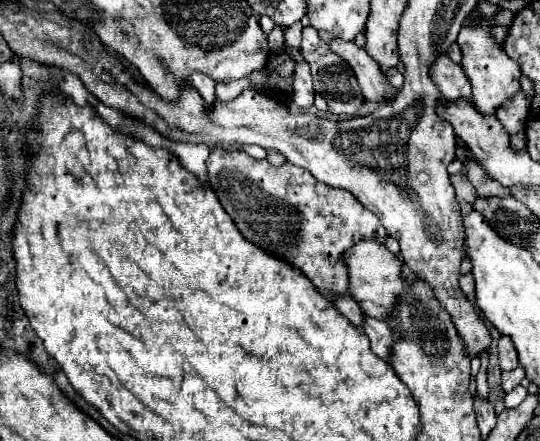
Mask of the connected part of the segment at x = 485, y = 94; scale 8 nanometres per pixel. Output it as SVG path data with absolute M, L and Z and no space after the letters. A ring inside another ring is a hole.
M480 21L478 29L470 29L468 25L464 25L460 35L458 35L458 45L462 49L462 69L464 69L466 77L470 79L470 85L472 85L472 105L476 105L476 111L480 111L484 115L496 115L496 111L520 91L520 75L522 75L520 65L516 61L508 59L508 55L502 51L502 47L494 41L490 29L492 29L492 23Z

